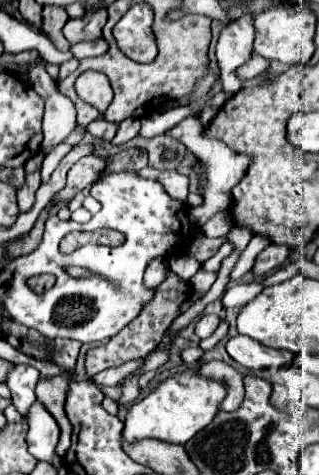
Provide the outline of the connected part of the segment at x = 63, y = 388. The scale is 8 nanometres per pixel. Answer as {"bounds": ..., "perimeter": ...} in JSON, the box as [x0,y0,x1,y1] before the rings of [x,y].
{"bounds":[35,374,73,458],"perimeter":[[[59,374],[53,378],[39,378],[37,388],[35,388],[37,398],[45,402],[45,408],[53,414],[53,418],[57,420],[61,428],[61,438],[57,444],[57,454],[61,458],[69,450],[71,432],[73,432],[69,418],[65,416],[65,392],[69,392],[69,384],[71,384],[71,378],[67,374]]]}

